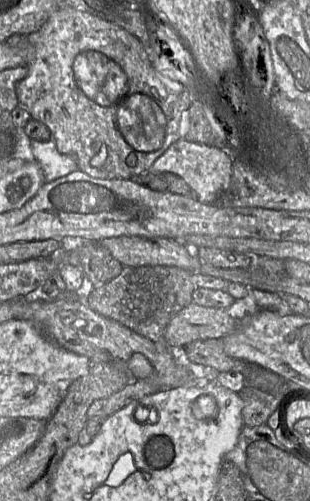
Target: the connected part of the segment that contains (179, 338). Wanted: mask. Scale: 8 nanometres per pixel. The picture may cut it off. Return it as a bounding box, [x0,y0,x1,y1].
[164,302,238,347]

